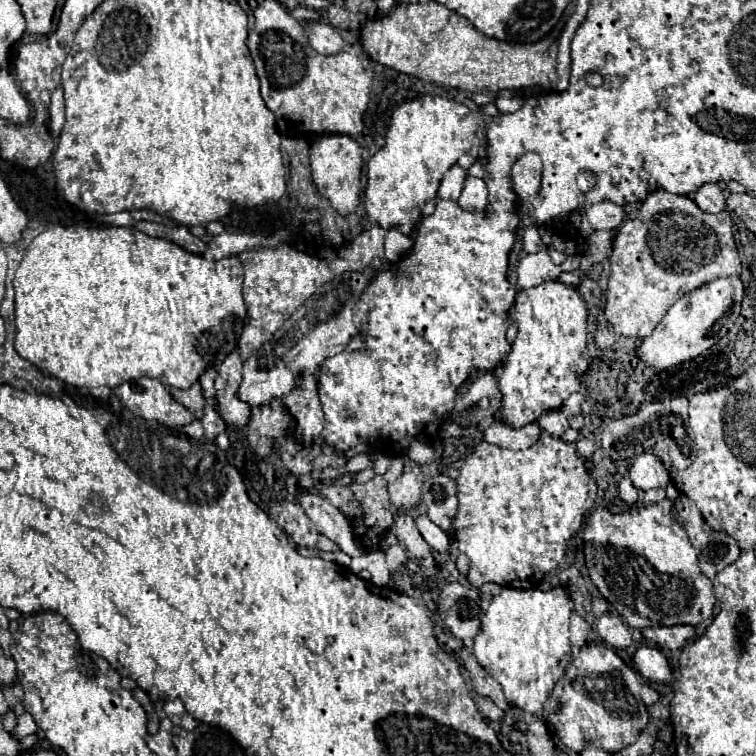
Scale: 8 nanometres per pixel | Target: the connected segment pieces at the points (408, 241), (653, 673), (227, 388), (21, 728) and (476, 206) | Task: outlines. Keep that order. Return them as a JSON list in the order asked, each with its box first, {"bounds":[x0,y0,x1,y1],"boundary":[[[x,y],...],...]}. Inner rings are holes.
[{"bounds":[385,228,414,262],"boundary":[[[396,228],[388,230],[385,242],[385,258],[391,262],[397,262],[412,249],[414,240],[408,234],[398,232]]]},{"bounds":[634,644,673,683],"boundary":[[[642,644],[642,648],[634,652],[634,664],[647,683],[670,682],[673,679],[669,658],[658,648]]]},{"bounds":[216,354,250,428],"boundary":[[[228,354],[216,368],[216,400],[218,412],[228,426],[242,428],[250,418],[250,406],[238,398],[238,386],[242,382],[238,354]]]},{"bounds":[14,712,36,740],"boundary":[[[22,712],[20,716],[16,716],[16,726],[14,726],[14,736],[20,740],[28,734],[36,732],[36,722],[32,720],[32,716],[28,712]]]},{"bounds":[458,176,488,212],"boundary":[[[468,176],[464,184],[464,192],[458,198],[458,206],[468,212],[480,212],[488,206],[488,190],[480,178]]]}]

